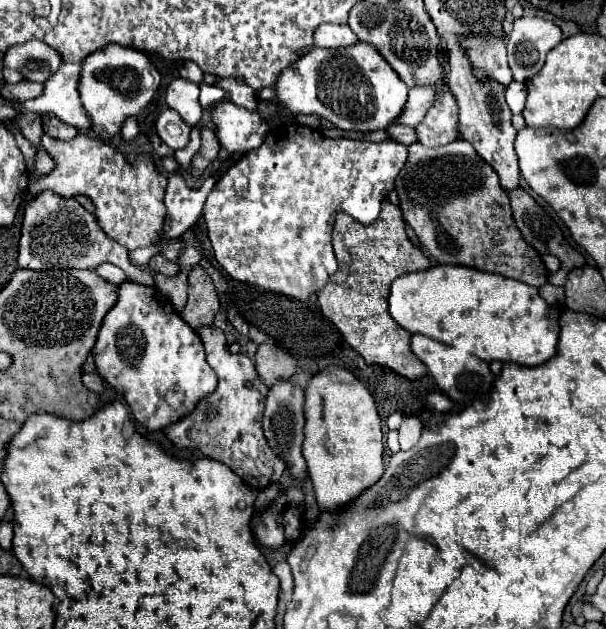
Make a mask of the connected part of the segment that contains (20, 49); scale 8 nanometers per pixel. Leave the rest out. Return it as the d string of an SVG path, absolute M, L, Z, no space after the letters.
M32 39L10 47L4 53L2 65L20 71L26 81L44 83L62 65L62 57L52 47L44 45L38 39Z

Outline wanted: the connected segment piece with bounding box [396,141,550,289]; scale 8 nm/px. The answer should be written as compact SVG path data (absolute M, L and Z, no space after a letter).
M452 141L434 149L420 143L410 145L408 161L396 179L396 191L406 223L438 263L476 267L536 289L546 285L550 273L516 229L508 193L500 187L496 171L476 155L468 141Z

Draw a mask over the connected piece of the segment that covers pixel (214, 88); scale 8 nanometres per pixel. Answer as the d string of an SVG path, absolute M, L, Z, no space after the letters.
M206 83L200 85L200 105L204 111L214 107L216 103L220 103L224 97L226 97L226 93L218 85L206 85Z

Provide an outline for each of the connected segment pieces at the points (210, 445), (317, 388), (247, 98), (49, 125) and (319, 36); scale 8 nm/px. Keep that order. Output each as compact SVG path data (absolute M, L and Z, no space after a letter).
M202 325L198 335L206 349L206 359L218 377L218 387L212 395L198 401L196 409L164 429L166 437L180 449L192 449L212 459L226 463L244 483L256 491L278 483L286 471L286 463L272 453L262 433L262 413L268 387L262 383L254 363L242 353L230 353L226 335L214 325Z
M329 367L327 375L320 372L312 377L308 389L306 389L306 439L302 445L302 453L308 465L308 475L314 485L316 503L320 511L334 511L338 507L348 505L348 501L354 501L368 485L374 485L382 473L384 473L384 445L382 445L382 421L376 411L374 399L370 391L346 369L341 367Z
M218 79L216 83L228 93L228 99L232 103L242 105L246 109L256 109L256 93L248 85L240 83L236 79Z
M46 115L44 117L44 131L46 131L46 135L52 135L54 139L60 139L60 141L68 141L74 135L78 135L78 129L76 127L62 123L54 115Z
M320 25L314 31L314 45L316 47L348 47L356 43L356 35L352 33L352 29L348 25Z

